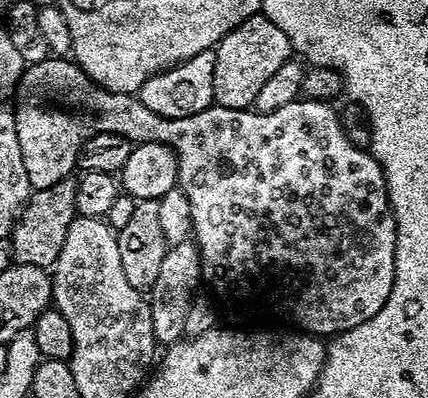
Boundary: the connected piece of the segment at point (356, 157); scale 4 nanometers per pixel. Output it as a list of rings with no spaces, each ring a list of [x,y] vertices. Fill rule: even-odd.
[[[48,56],[42,62],[33,62],[24,71],[20,79],[19,89],[32,90],[25,106],[21,105],[16,111],[16,131],[18,144],[22,144],[22,160],[26,164],[26,176],[30,180],[33,191],[49,188],[58,184],[63,178],[69,177],[78,166],[80,146],[96,132],[114,132],[118,136],[126,136],[134,144],[142,142],[165,142],[172,147],[178,160],[178,187],[190,203],[192,217],[191,237],[200,253],[200,273],[203,281],[212,285],[215,297],[221,303],[229,302],[236,310],[245,310],[248,314],[277,314],[280,318],[289,318],[289,323],[295,324],[301,331],[313,336],[335,336],[343,330],[354,328],[358,324],[366,324],[370,316],[386,304],[390,296],[390,288],[394,284],[394,248],[396,247],[396,221],[392,205],[388,199],[388,181],[384,179],[382,168],[378,160],[367,149],[355,146],[348,139],[340,118],[336,115],[335,105],[328,102],[316,102],[312,98],[301,97],[286,104],[284,107],[274,108],[273,111],[261,114],[253,108],[235,110],[225,106],[207,106],[202,112],[194,112],[190,116],[181,118],[167,118],[158,116],[158,112],[150,112],[146,104],[136,94],[109,92],[103,90],[99,84],[84,75],[83,70],[75,61],[64,56]]]

